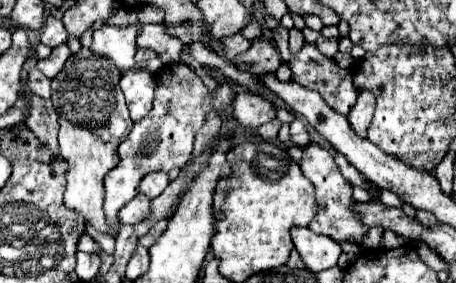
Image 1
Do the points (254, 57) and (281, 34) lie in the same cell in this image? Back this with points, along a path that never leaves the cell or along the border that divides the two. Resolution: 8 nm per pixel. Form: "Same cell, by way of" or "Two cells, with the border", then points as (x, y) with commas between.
Two cells, with the border (273, 40), (275, 46), (278, 48), (278, 51), (280, 52), (281, 60), (283, 62)

